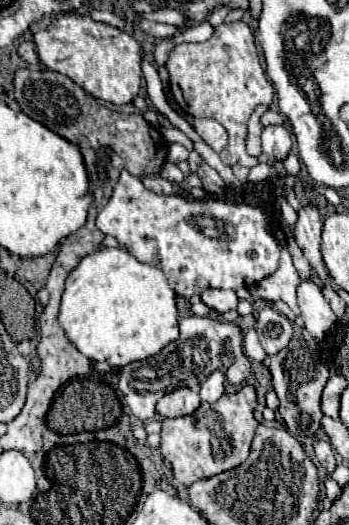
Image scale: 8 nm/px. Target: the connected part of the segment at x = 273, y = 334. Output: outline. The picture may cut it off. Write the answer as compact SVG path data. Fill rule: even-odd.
M265 306L259 316L257 316L257 336L259 336L259 342L263 346L263 350L273 356L277 354L279 350L283 350L291 336L293 336L293 328L291 328L291 322L285 314L273 310L271 306Z

